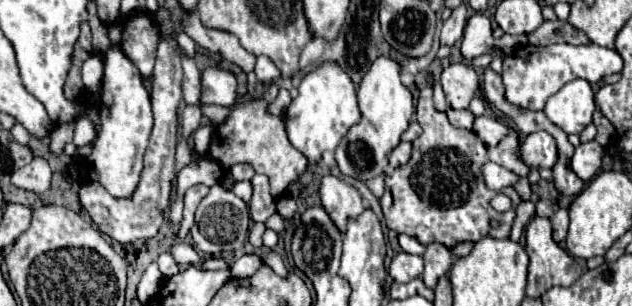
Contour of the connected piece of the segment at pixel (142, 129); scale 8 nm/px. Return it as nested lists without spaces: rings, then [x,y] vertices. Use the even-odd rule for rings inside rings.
[[[110,48],[104,54],[104,80],[102,80],[100,106],[104,110],[100,112],[102,128],[94,142],[94,150],[86,160],[86,170],[90,180],[100,182],[112,196],[126,198],[138,186],[142,156],[148,146],[148,136],[152,130],[152,106],[142,74],[120,48]]]

